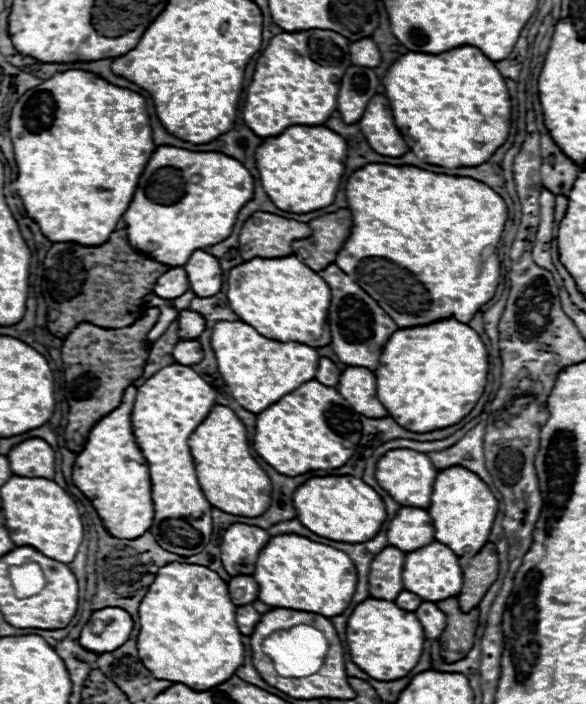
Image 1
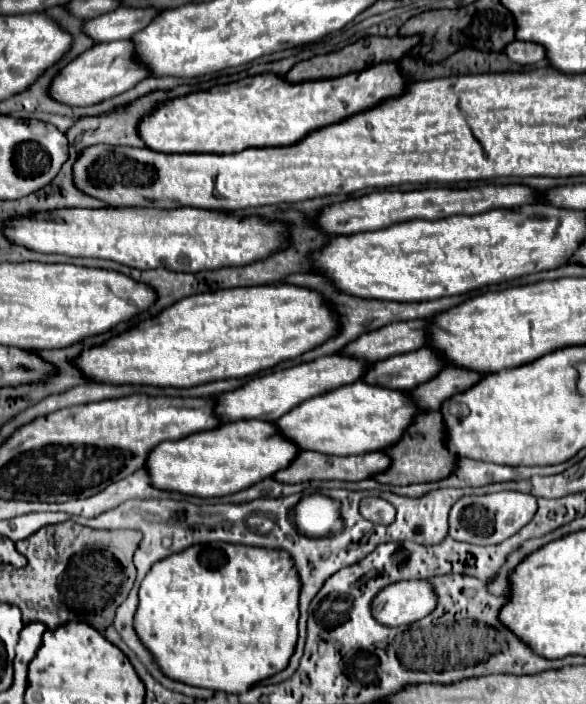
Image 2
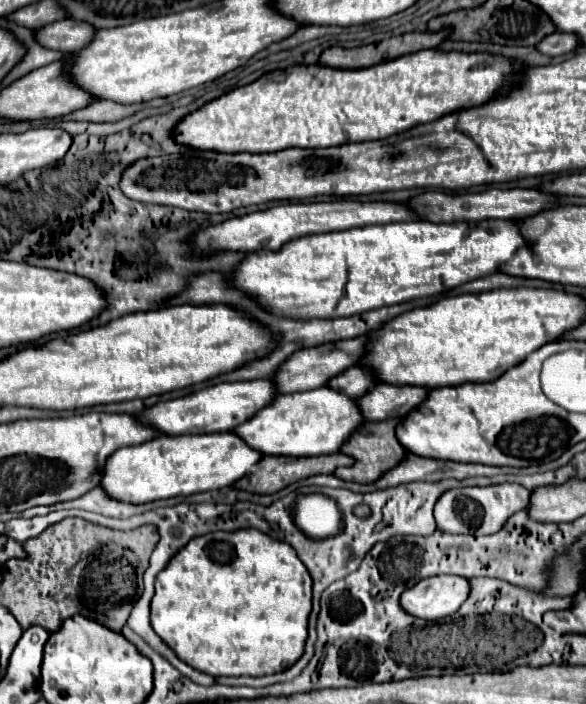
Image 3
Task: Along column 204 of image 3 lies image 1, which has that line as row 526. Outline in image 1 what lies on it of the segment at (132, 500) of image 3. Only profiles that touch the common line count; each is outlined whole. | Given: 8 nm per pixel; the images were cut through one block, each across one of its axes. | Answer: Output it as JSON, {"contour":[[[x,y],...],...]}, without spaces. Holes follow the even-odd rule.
{"contour":[[[458,464],[446,470],[440,470],[436,476],[436,484],[432,490],[432,504],[428,508],[434,522],[434,538],[442,544],[448,544],[456,556],[476,554],[488,542],[490,528],[494,524],[498,512],[498,500],[490,492],[490,488],[468,468],[460,468]]]}

